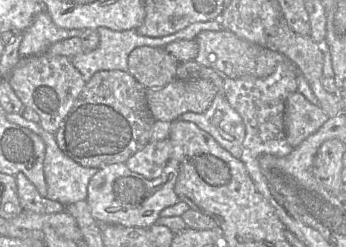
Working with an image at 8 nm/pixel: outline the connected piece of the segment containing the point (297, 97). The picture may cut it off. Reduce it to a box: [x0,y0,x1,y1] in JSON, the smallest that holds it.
[284,91,327,147]

